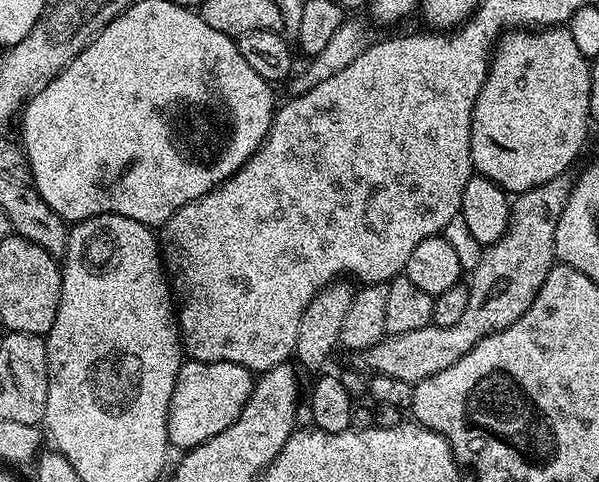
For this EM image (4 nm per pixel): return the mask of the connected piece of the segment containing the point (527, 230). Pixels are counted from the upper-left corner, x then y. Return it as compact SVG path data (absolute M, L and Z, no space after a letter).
M568 174L550 178L550 182L521 192L511 201L508 225L502 238L487 245L481 251L476 267L471 269L470 302L460 321L454 322L454 326L430 323L418 330L389 335L378 342L378 346L359 353L359 367L369 368L368 372L377 376L402 378L402 382L415 386L418 381L446 370L446 366L454 366L454 362L458 362L462 354L474 350L482 338L518 322L518 318L530 310L530 302L534 302L556 260L554 230L558 230L558 218L562 210L566 210L573 183L573 177Z

